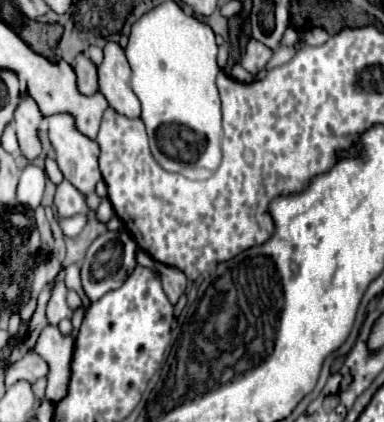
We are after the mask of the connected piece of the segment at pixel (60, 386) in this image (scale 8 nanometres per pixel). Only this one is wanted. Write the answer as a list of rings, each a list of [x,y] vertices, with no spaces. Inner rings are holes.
[[[45,326],[37,338],[35,352],[47,362],[47,398],[57,402],[57,398],[65,396],[69,384],[69,366],[73,356],[73,334],[63,336],[57,326]]]

